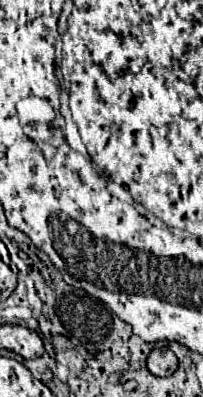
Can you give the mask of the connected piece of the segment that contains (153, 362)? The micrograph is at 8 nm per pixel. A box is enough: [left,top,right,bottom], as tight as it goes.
[147,348,177,376]

